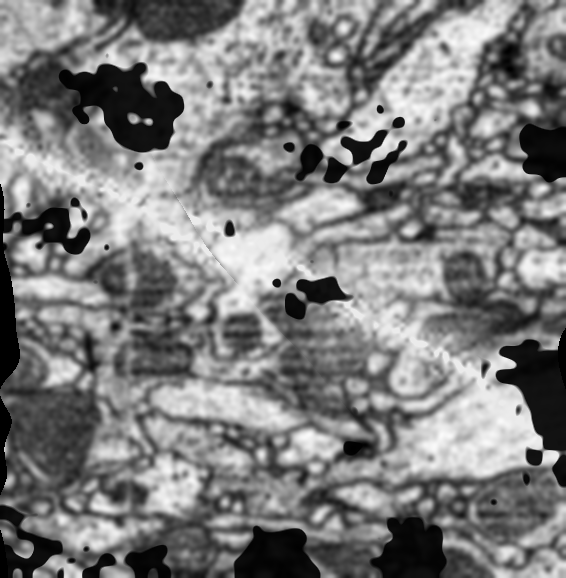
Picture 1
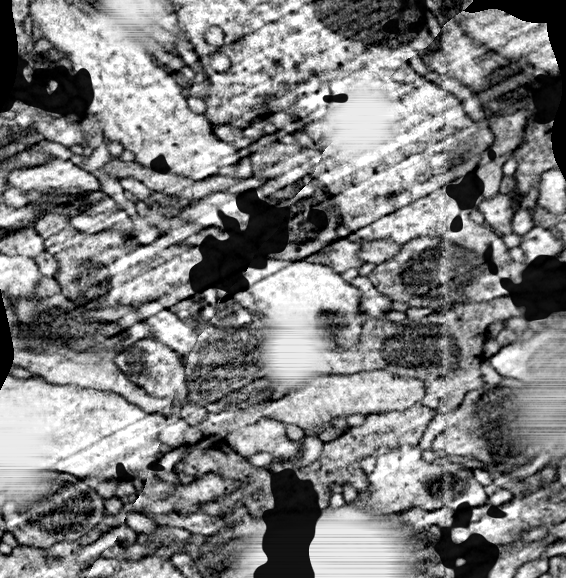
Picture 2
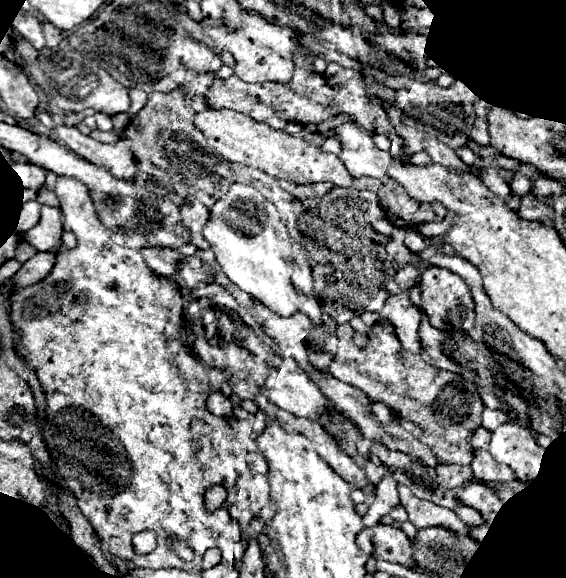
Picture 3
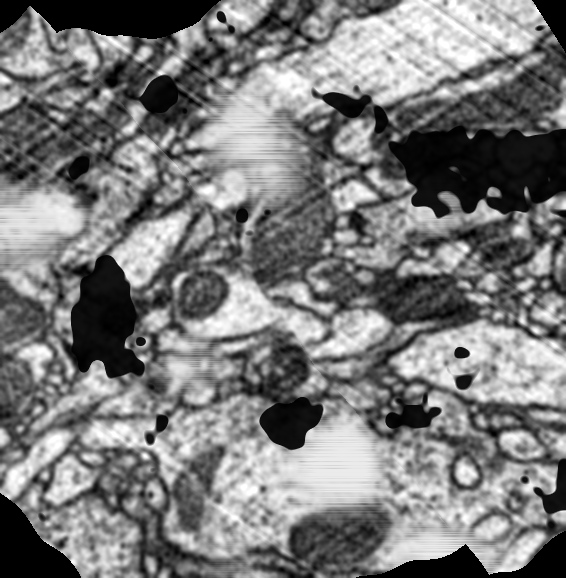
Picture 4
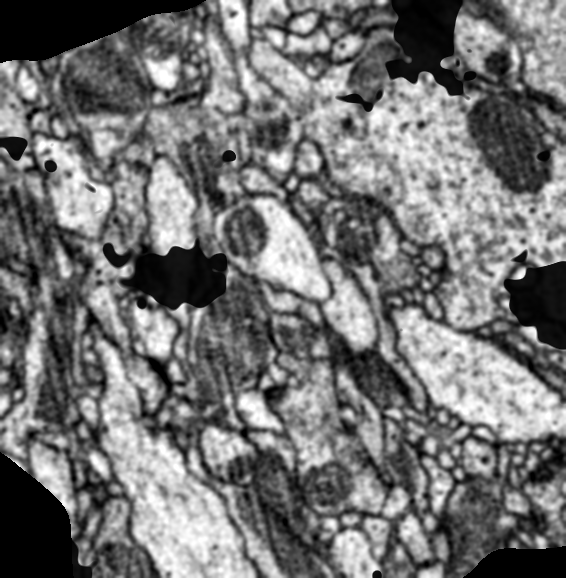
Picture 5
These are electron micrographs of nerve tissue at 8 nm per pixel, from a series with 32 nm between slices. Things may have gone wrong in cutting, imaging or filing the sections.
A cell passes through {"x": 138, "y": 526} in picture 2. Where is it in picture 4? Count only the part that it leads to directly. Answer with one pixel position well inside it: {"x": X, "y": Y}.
{"x": 269, "y": 51}

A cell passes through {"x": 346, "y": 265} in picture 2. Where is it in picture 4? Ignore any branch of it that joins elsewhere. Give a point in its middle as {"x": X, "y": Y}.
{"x": 228, "y": 366}

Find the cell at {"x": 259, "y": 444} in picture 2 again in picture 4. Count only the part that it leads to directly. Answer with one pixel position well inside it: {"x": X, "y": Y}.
{"x": 224, "y": 189}

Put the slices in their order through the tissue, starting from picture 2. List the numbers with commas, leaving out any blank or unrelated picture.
2, 1, 3, 5, 4

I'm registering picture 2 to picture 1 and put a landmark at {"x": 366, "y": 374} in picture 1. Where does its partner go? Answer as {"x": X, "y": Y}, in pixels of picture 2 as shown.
{"x": 185, "y": 404}

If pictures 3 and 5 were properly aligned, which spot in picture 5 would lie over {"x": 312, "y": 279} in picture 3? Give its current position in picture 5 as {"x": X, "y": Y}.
{"x": 288, "y": 315}

